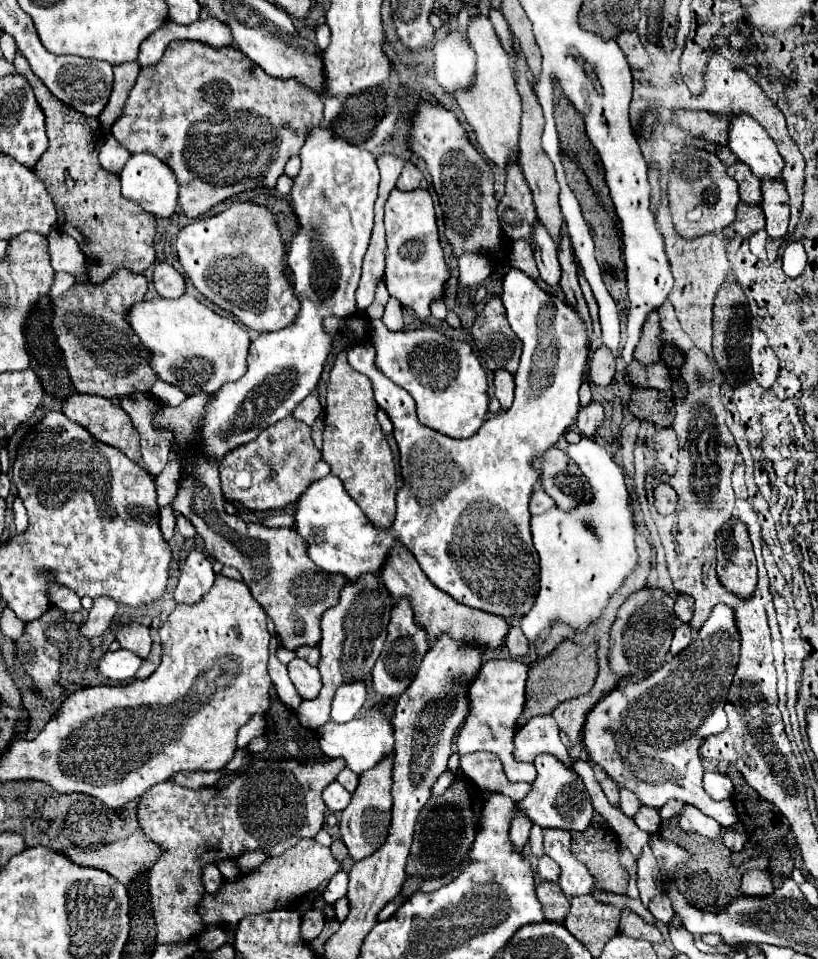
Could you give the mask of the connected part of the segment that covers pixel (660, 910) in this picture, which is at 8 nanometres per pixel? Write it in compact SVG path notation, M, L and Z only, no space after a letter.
M664 894L664 896L656 896L650 900L650 912L656 920L668 924L674 916L674 910L672 910L672 904L670 904L670 898Z

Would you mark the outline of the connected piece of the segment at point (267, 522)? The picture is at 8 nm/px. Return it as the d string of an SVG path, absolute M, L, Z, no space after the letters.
M272 514L272 516L266 516L264 520L262 520L262 524L264 526L276 526L276 528L280 528L280 526L288 526L288 528L292 528L292 516L290 514Z

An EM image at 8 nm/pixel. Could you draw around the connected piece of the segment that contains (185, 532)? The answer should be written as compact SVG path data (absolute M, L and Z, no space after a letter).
M176 516L176 528L178 528L178 532L180 532L184 538L194 538L194 536L196 536L194 526L192 526L184 516Z

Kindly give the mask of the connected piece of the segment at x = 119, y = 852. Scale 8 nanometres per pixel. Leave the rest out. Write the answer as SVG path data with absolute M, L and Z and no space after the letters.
M136 832L124 840L116 840L116 842L110 842L110 844L104 844L102 848L96 848L96 850L82 850L82 848L66 848L62 850L62 854L78 864L78 866L84 866L84 868L98 868L98 870L104 870L108 872L110 876L114 876L116 880L122 880L122 884L128 884L136 874L148 870L154 866L154 862L158 862L160 858L160 848L144 834L144 832Z

